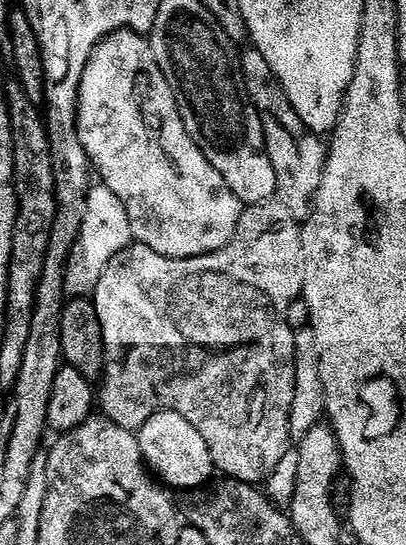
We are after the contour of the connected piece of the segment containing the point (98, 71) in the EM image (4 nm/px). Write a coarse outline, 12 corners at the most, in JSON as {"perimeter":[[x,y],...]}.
{"perimeter":[[105,37],[78,92],[93,172],[137,244],[203,257],[243,203],[149,40]]}

